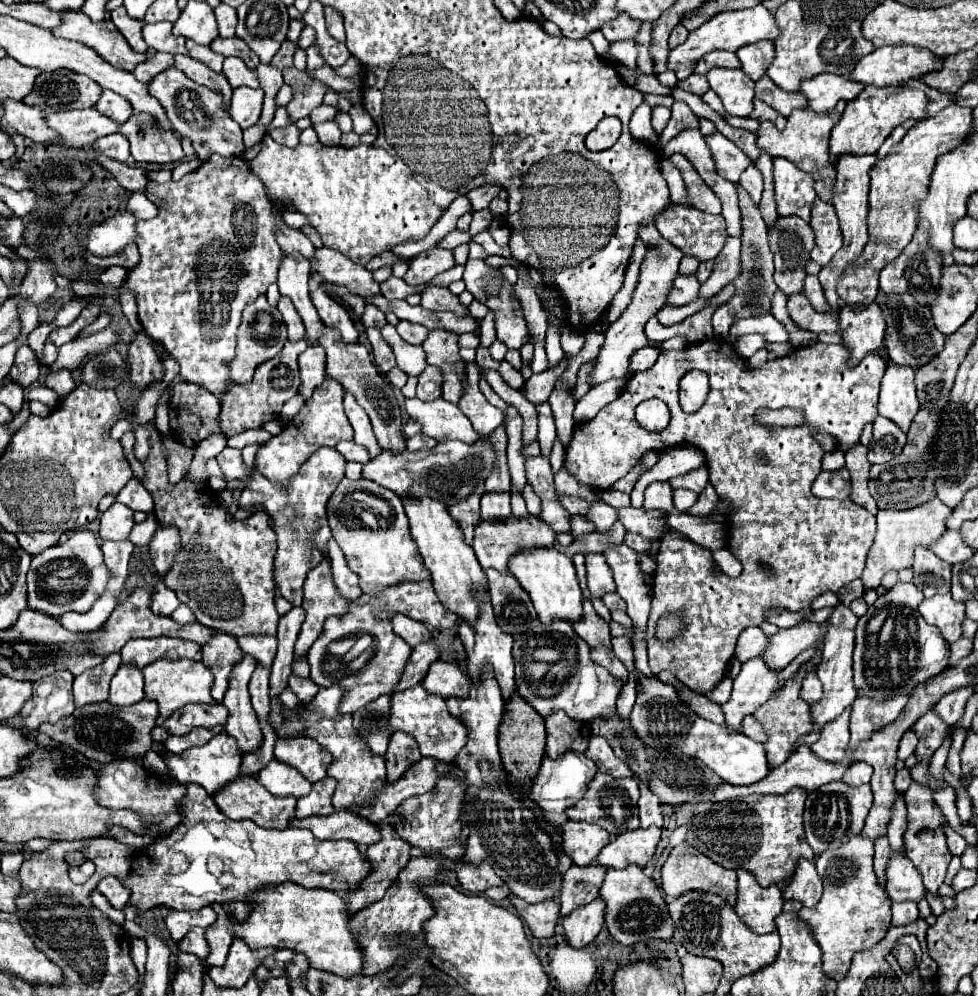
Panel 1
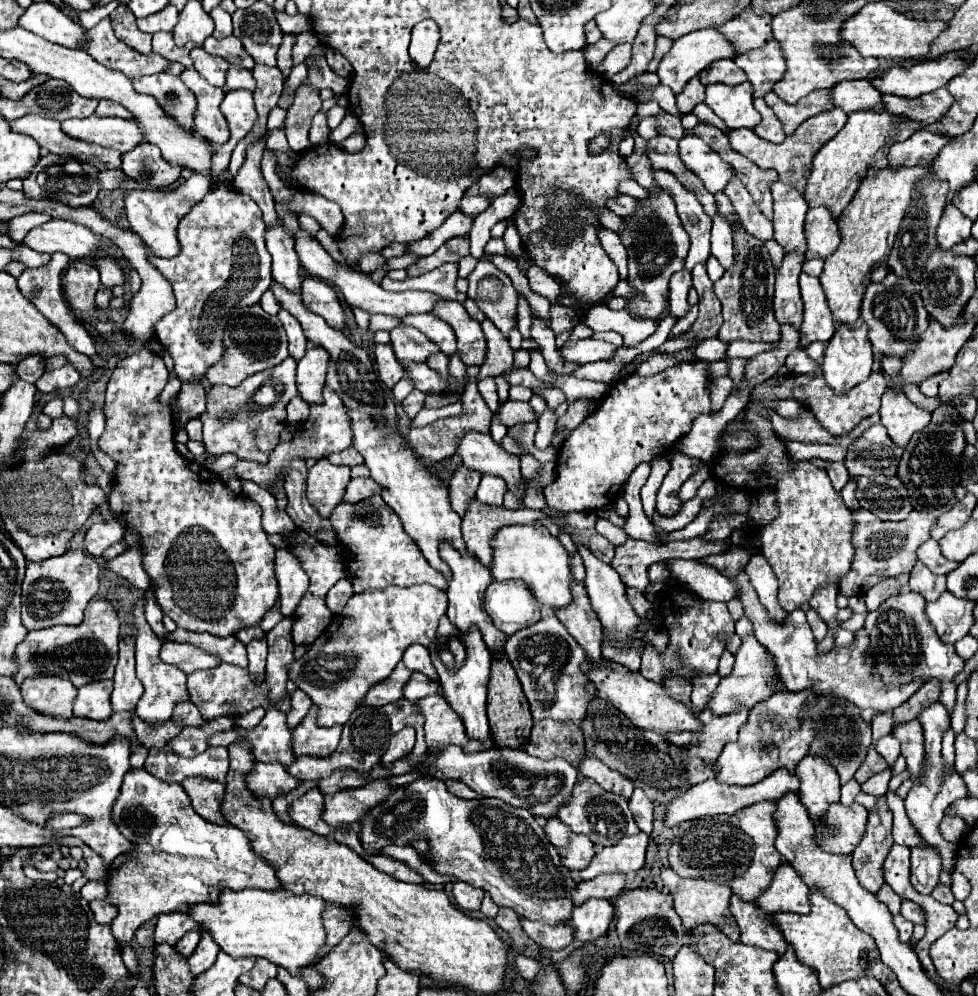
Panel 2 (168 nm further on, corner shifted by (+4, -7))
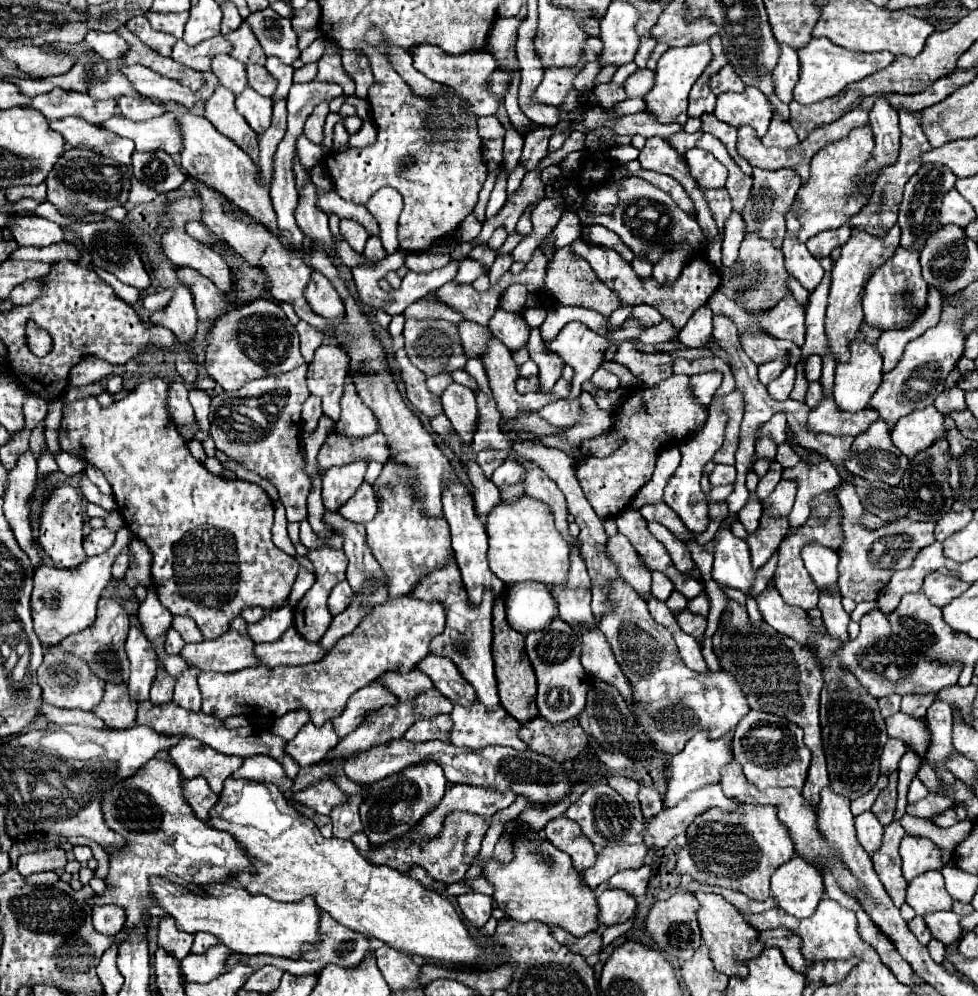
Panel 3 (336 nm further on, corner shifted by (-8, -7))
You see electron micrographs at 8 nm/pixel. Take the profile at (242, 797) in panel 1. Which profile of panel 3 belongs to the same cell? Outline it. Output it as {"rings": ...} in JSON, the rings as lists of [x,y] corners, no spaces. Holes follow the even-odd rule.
{"rings":[[[204,778],[182,780],[182,796],[188,802],[188,806],[192,808],[192,812],[196,814],[196,818],[208,822],[206,820],[208,812],[218,800],[218,796],[212,794],[212,790],[208,788],[208,782],[204,782]]]}

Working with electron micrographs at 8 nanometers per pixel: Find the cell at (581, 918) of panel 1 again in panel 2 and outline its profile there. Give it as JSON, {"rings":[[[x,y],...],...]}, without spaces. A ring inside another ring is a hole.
{"rings":[[[590,898],[588,902],[574,908],[570,926],[574,928],[574,938],[580,942],[592,942],[600,938],[614,918],[614,906],[610,900]]]}

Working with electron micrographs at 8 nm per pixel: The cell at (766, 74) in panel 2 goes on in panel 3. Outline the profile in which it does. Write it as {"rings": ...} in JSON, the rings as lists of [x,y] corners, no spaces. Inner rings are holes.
{"rings":[[[780,44],[780,48],[782,48],[782,54],[780,54],[780,60],[774,70],[774,84],[776,84],[778,98],[782,102],[790,104],[794,100],[794,96],[792,96],[794,86],[800,80],[800,62],[798,62],[796,50],[792,50],[786,44]]]}

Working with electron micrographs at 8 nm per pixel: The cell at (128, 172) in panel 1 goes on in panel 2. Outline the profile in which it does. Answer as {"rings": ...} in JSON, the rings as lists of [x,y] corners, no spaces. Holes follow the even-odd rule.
{"rings":[[[192,174],[192,178],[188,178],[174,192],[140,190],[140,188],[126,192],[124,204],[126,204],[130,228],[154,250],[154,254],[158,254],[162,258],[176,256],[180,252],[180,244],[176,240],[176,226],[178,226],[180,218],[188,212],[188,206],[192,206],[192,202],[198,202],[210,190],[210,184],[212,184],[212,180],[208,176]]]}

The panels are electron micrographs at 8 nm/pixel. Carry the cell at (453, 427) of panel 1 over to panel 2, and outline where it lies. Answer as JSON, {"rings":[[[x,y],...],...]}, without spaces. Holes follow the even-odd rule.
{"rings":[[[468,430],[458,438],[456,454],[462,458],[462,464],[480,474],[494,474],[506,480],[510,490],[516,490],[522,498],[526,480],[520,476],[520,462],[512,458],[502,446],[494,444],[490,434]]]}

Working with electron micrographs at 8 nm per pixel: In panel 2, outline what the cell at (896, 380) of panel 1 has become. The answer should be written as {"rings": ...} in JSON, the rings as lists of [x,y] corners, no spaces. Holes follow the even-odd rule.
{"rings":[[[886,388],[880,406],[880,422],[886,426],[888,436],[892,436],[894,444],[906,446],[914,432],[922,430],[930,422],[930,412],[918,408],[904,394],[896,392],[896,388]]]}

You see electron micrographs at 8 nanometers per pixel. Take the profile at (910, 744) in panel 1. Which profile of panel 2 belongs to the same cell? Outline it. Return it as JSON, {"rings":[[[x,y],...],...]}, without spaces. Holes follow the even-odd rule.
{"rings":[[[888,734],[888,736],[880,738],[880,742],[876,742],[876,750],[888,762],[888,766],[892,766],[896,762],[896,758],[900,756],[900,742],[892,734]]]}

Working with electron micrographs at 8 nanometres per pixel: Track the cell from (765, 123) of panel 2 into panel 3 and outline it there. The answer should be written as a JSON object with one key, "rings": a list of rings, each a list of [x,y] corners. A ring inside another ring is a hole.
{"rings":[[[774,114],[768,132],[762,138],[764,146],[778,146],[778,148],[792,148],[796,146],[800,140],[796,136],[796,132],[792,130],[792,126],[788,122],[780,122],[780,116]]]}

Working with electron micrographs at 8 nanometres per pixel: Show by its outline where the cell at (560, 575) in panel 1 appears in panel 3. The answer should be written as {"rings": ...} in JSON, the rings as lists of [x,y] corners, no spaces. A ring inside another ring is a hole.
{"rings":[[[522,494],[514,502],[500,502],[486,518],[486,532],[490,538],[490,570],[504,584],[536,580],[554,586],[558,582],[564,582],[570,566],[570,546],[568,542],[564,542],[564,538],[560,538],[560,532],[554,528],[552,512],[544,502],[526,494]]]}

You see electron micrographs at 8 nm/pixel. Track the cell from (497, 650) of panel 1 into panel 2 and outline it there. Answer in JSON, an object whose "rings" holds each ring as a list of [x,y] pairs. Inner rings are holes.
{"rings":[[[442,546],[440,556],[444,556],[444,562],[452,570],[452,582],[446,590],[446,594],[448,594],[448,620],[460,632],[468,632],[472,626],[476,626],[482,632],[492,658],[502,656],[506,636],[500,634],[500,630],[496,630],[496,626],[492,626],[492,620],[488,618],[488,614],[484,610],[484,590],[486,590],[488,582],[492,580],[490,570],[480,566],[480,562],[476,562],[476,558],[472,558],[472,554],[456,554],[456,550],[452,550],[452,546]]]}

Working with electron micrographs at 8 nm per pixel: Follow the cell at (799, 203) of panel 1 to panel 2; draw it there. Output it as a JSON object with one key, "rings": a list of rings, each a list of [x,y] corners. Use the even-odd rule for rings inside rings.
{"rings":[[[776,180],[772,184],[774,198],[774,240],[788,250],[806,250],[804,220],[808,212],[808,202],[790,184]]]}

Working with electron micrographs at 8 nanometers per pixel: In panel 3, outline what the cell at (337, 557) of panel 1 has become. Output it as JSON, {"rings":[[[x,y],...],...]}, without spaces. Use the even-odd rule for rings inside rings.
{"rings":[[[340,582],[334,586],[330,598],[328,598],[328,610],[332,616],[344,612],[348,608],[348,602],[352,600],[352,588],[348,586],[348,582]]]}

